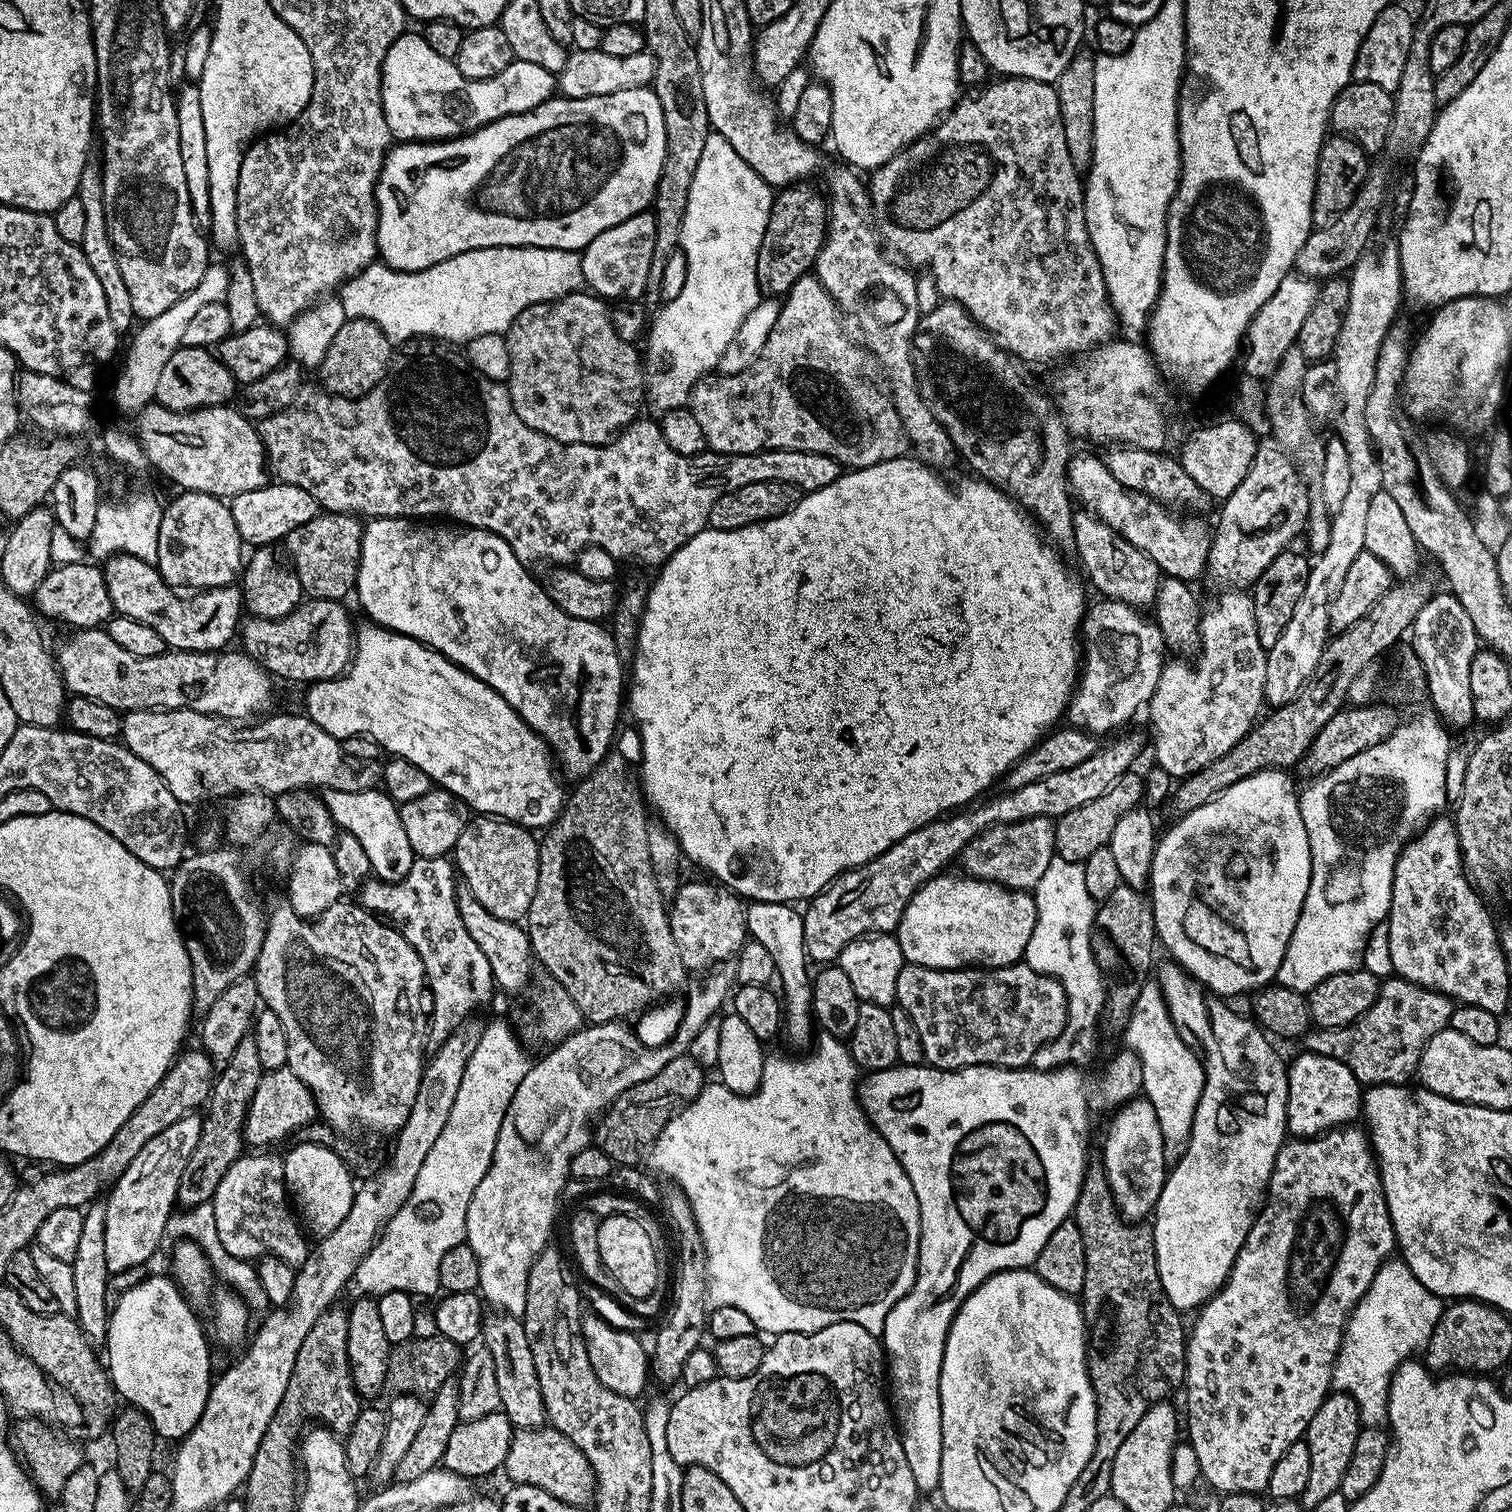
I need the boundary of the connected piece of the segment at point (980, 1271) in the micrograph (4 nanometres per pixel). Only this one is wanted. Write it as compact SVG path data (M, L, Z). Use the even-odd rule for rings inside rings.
M1123 1050L1104 1068L1104 1076L1084 1077L1076 1068L1056 1068L1053 1072L1035 1072L1035 1067L1026 1068L992 1068L989 1064L979 1064L973 1068L933 1068L919 1064L906 1064L895 1068L887 1068L881 1072L867 1073L859 1081L858 1095L860 1105L872 1121L872 1127L878 1129L882 1138L894 1150L898 1162L906 1170L910 1178L910 1186L914 1186L914 1194L920 1207L920 1249L916 1263L916 1281L910 1286L906 1295L886 1314L886 1322L882 1333L882 1347L887 1353L886 1368L893 1376L890 1384L890 1400L894 1405L894 1420L901 1435L902 1450L906 1454L906 1462L910 1465L910 1474L914 1474L917 1493L935 1493L940 1487L940 1471L942 1470L942 1410L940 1409L940 1375L942 1374L942 1358L946 1350L946 1338L954 1318L960 1312L962 1302L982 1282L986 1282L997 1272L1024 1270L1035 1265L1042 1246L1046 1246L1046 1238L1054 1234L1054 1230L1063 1220L1073 1215L1076 1199L1084 1181L1084 1170L1090 1159L1088 1153L1088 1127L1092 1124L1092 1108L1109 1108L1115 1110L1137 1099L1144 1087L1142 1078L1142 1062L1135 1052Z

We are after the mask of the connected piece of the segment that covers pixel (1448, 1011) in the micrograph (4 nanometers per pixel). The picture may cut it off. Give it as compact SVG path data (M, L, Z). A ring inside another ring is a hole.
M1388 978L1381 983L1380 993L1374 1006L1370 1006L1370 1010L1366 1010L1366 1014L1362 1014L1362 1018L1358 1018L1346 1026L1313 1027L1302 1038L1302 1045L1304 1044L1302 1048L1304 1052L1313 1052L1319 1056L1334 1058L1338 1062L1342 1062L1342 1066L1346 1066L1346 1070L1350 1070L1354 1074L1354 1078L1361 1086L1374 1084L1407 1085L1411 1081L1408 1079L1411 1076L1413 1079L1417 1075L1420 1059L1424 1053L1424 1048L1430 1042L1430 1038L1434 1038L1434 1034L1438 1034L1442 1029L1451 1025L1453 1007L1452 997L1446 994L1423 988L1409 980Z

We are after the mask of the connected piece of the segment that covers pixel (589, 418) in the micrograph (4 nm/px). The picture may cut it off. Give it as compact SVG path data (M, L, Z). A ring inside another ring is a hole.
M591 291L571 292L557 300L538 302L534 306L522 310L522 314L518 314L518 318L512 323L512 327L508 329L506 335L510 346L510 358L512 359L510 391L512 399L516 402L516 408L520 411L522 422L526 422L526 426L530 426L534 430L538 430L563 444L606 444L609 440L619 436L633 420L641 415L640 407L643 406L644 400L646 404L645 361L642 359L642 356L642 361L640 361L640 356L636 353L638 351L637 345L626 342L626 338L622 338L622 334L618 334L618 330L612 321L609 305Z

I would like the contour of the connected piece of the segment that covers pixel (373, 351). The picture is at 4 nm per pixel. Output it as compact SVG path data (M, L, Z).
M347 319L329 348L325 364L318 369L318 375L324 379L323 387L333 396L358 397L375 393L392 368L392 348L392 339L374 322Z

